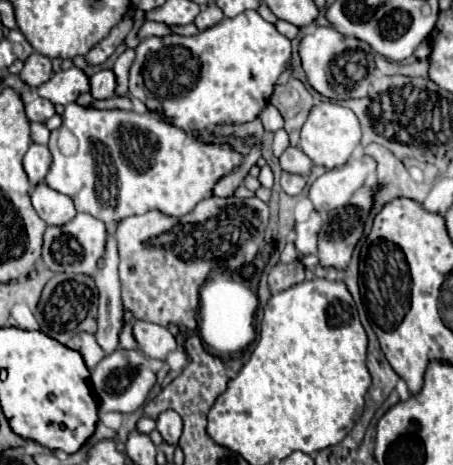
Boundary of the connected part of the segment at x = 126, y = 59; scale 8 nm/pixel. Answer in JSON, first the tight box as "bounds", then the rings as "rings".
{"bounds":[113,48,135,94],"rings":[[[127,48],[113,66],[113,72],[117,76],[117,94],[125,94],[127,92],[127,74],[129,74],[129,66],[135,60],[135,50]]]}

